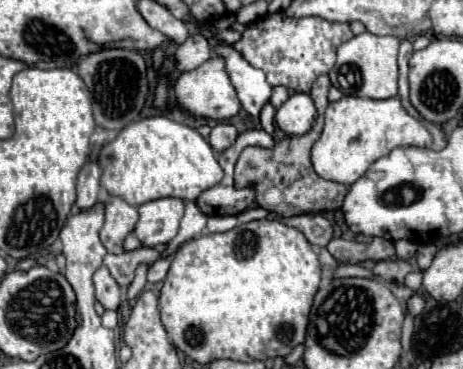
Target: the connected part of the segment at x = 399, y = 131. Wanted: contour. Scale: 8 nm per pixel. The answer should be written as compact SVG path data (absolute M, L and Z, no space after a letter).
M409 40L401 42L399 48L399 92L387 100L371 100L359 96L343 96L337 102L331 102L325 110L325 128L319 140L313 144L311 162L315 172L333 182L353 184L359 180L369 166L381 156L389 154L397 146L419 146L441 150L447 146L447 136L441 126L425 120L409 102L409 58L413 46Z

